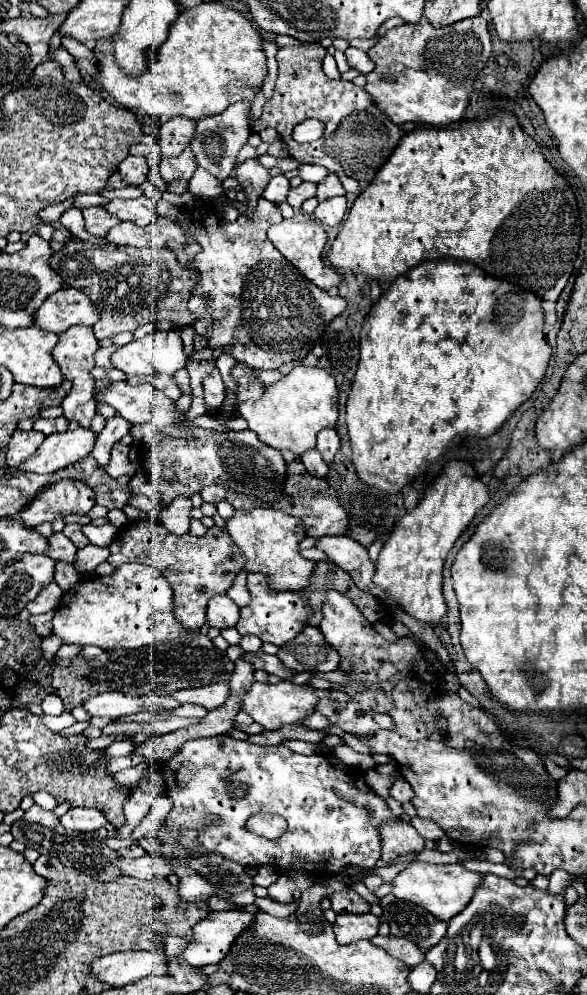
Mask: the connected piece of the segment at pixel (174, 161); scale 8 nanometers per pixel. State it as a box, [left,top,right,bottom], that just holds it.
[162,148,198,180]

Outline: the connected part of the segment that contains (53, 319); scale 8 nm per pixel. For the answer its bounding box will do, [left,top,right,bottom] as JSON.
[34,288,100,334]

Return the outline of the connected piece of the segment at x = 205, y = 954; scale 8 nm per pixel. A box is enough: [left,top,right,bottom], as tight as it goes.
[182,910,254,968]

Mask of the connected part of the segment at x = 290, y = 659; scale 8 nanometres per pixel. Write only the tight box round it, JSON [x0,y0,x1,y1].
[278,626,340,672]

